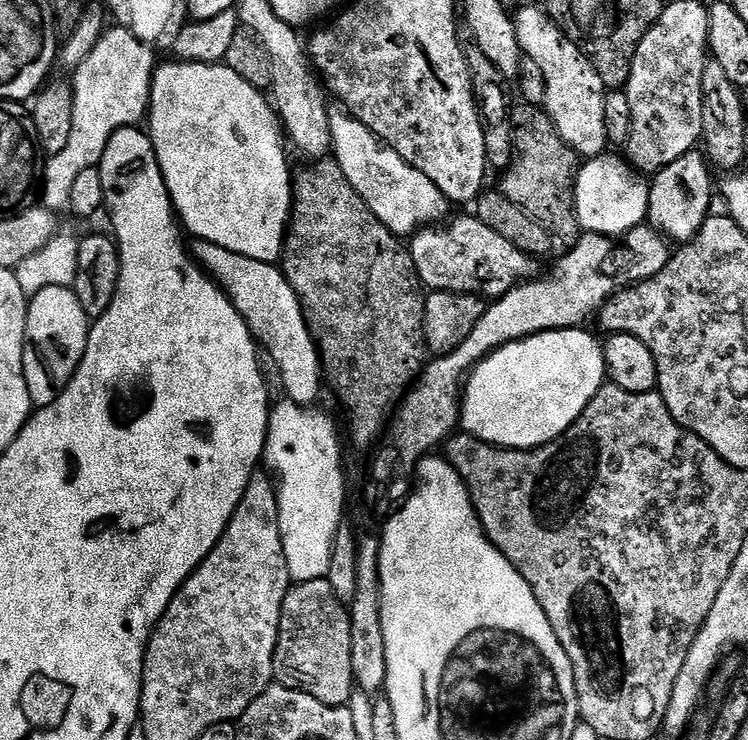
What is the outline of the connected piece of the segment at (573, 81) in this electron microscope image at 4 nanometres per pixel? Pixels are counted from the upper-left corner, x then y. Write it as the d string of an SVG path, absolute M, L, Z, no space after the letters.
M528 4L515 9L514 19L518 42L527 59L538 62L546 74L546 98L543 107L549 120L554 122L560 137L581 158L605 155L609 147L606 132L606 87L593 61L581 52L580 47L553 22L543 7Z

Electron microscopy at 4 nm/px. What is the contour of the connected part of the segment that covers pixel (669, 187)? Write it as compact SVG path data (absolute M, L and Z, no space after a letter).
M693 150L682 154L678 162L670 162L661 172L651 177L648 189L648 218L647 223L655 228L661 236L669 241L687 242L695 238L698 230L710 215L708 207L712 204L714 196L714 180L708 173L709 161L705 153Z

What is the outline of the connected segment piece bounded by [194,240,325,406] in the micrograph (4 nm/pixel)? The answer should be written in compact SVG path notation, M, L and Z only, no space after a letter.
M196 240L194 246L196 263L224 289L238 314L242 314L252 332L252 339L270 354L270 358L274 358L282 374L285 397L295 404L315 405L320 396L320 384L322 388L325 383L320 351L316 349L316 339L308 328L298 294L294 294L283 271L276 264L258 262L254 258L246 258L246 254L234 254L234 250L214 246L214 242Z

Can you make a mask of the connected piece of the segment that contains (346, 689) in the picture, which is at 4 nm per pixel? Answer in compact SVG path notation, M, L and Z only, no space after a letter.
M327 578L293 583L282 602L280 633L274 654L275 683L318 698L335 708L347 705L354 691L350 666L350 618Z

